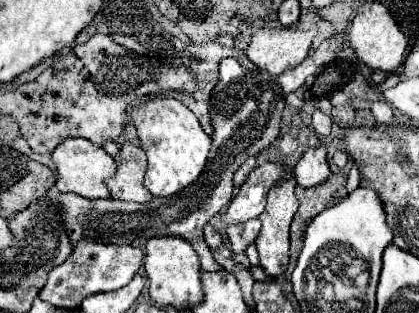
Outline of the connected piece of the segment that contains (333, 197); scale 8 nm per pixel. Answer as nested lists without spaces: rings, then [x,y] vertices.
[[[340,173],[330,175],[330,179],[318,187],[296,187],[296,197],[300,201],[300,209],[294,215],[292,227],[290,227],[290,267],[294,267],[302,243],[304,243],[304,233],[310,221],[322,213],[324,209],[340,203],[346,193],[346,177]]]

